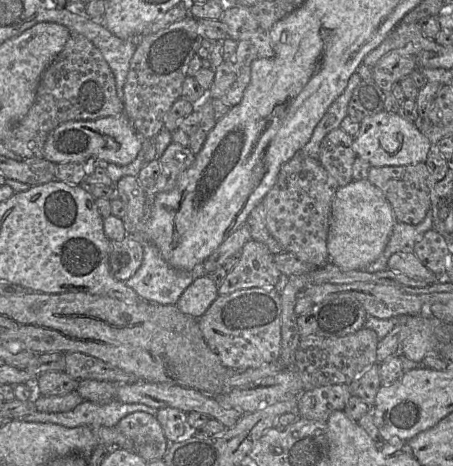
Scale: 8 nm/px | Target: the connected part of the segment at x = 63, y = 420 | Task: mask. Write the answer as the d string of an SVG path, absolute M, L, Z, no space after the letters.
M114 400L106 405L98 405L83 401L74 409L67 412L35 412L24 416L21 421L53 423L66 428L79 426L117 426L119 421L134 412L146 412L155 416L158 409L144 404L129 404Z

